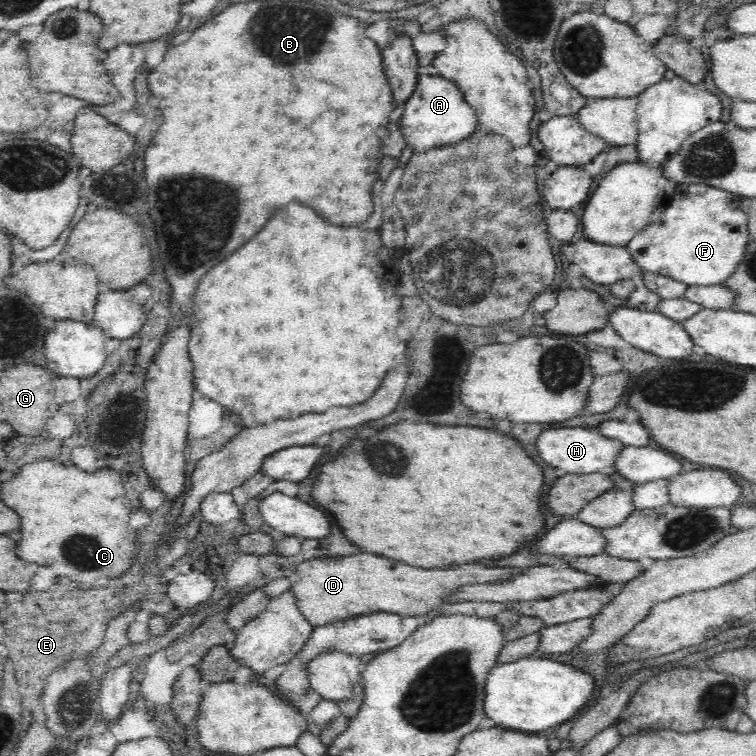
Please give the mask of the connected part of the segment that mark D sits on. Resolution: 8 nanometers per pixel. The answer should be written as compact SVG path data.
M362 552L362 554L356 554L356 556L334 556L334 558L326 558L326 560L322 560L322 558L318 557L301 560L297 564L294 574L290 577L291 583L288 591L293 594L295 605L300 611L300 614L313 626L313 628L318 628L320 626L334 624L334 622L340 622L340 620L348 620L348 618L352 618L352 616L370 614L372 612L391 612L408 616L434 614L436 608L446 606L447 600L445 600L445 596L448 593L451 593L450 590L454 590L457 586L499 581L500 579L507 579L516 573L517 569L508 568L507 566L505 568L500 568L496 566L484 566L484 564L454 564L454 566L442 566L442 568L438 568L438 566L434 566L434 568L416 568L416 566L406 566L406 564L402 564L402 562L396 564L396 562L388 560L388 558L382 558L382 556L376 556L376 554L370 554L370 552Z

